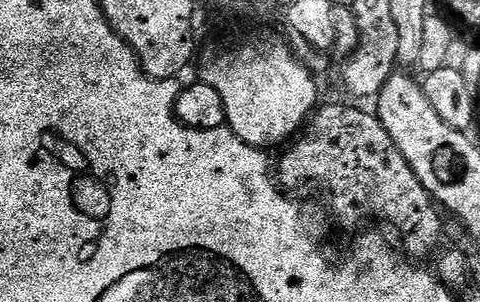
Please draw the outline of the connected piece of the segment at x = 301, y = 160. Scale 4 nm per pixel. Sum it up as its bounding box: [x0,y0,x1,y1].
[275,104,445,262]

